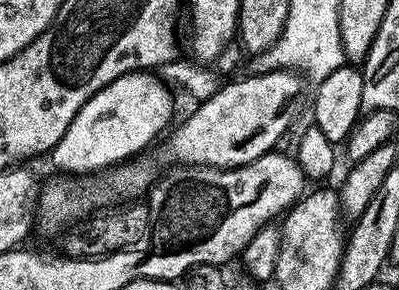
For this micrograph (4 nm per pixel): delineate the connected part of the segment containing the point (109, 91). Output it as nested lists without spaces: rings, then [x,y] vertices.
[[[155,74],[123,75],[110,85],[103,87],[98,93],[94,93],[94,97],[90,97],[90,101],[86,101],[86,105],[82,105],[78,117],[74,117],[74,121],[70,121],[70,129],[62,137],[62,141],[58,141],[58,145],[52,148],[50,158],[52,158],[53,165],[61,167],[64,170],[61,172],[73,173],[82,177],[86,171],[100,171],[103,167],[111,169],[139,156],[143,152],[140,150],[172,119],[172,95],[152,75]]]

